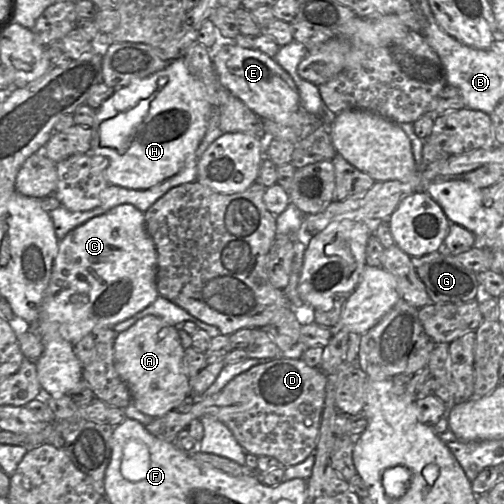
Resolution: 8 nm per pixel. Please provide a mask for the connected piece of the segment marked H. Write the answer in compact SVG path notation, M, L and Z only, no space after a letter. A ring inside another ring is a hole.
M177 58L163 70L116 89L101 104L96 110L91 127L91 147L86 153L109 159L105 178L110 185L128 189L151 188L176 174L195 155L208 128L211 106L205 84L189 72L184 58Z

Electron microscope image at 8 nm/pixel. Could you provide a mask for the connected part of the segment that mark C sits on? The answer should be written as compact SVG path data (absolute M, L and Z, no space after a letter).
M121 204L115 206L106 213L94 217L84 224L76 227L70 231L62 240L60 240L58 252L54 259L49 284L40 307L38 320L34 328L31 329L34 329L40 335L40 337L43 337L45 341L61 337L71 344L76 345L84 336L92 333L94 330L112 328L116 324L134 316L135 314L151 305L159 296L157 289L157 271L157 250L152 238L146 229L145 213L140 211L132 204Z

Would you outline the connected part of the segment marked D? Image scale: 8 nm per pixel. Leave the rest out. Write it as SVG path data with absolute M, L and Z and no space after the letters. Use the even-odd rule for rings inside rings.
M279 353L274 359L237 375L219 392L197 396L188 412L171 410L145 427L153 436L174 443L177 434L186 429L193 419L200 420L204 415L212 415L230 429L248 453L258 457L271 456L283 467L290 467L303 462L315 452L326 383L327 375L321 369Z

